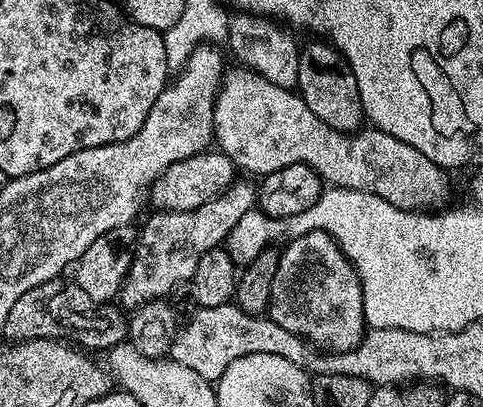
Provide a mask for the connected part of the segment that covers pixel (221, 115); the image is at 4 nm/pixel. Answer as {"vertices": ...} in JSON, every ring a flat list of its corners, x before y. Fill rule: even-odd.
{"vertices":[[227,72,223,76,218,97,214,100,214,141,220,152,228,155,228,159,232,159,234,166,241,172,243,169,246,173,265,175,292,167,292,163,304,163,321,175,327,186,364,191,384,199,384,203,392,203,392,207,438,211,449,202,446,200,450,197,451,174,432,163,428,155,420,155,416,147,408,147,408,143,400,143,400,139,373,127,363,128,357,133,336,131,336,127,328,127,324,119,316,119,308,103,304,103,302,96,295,90,276,87,276,83,268,83,268,79,259,73,238,72,242,73]]}

